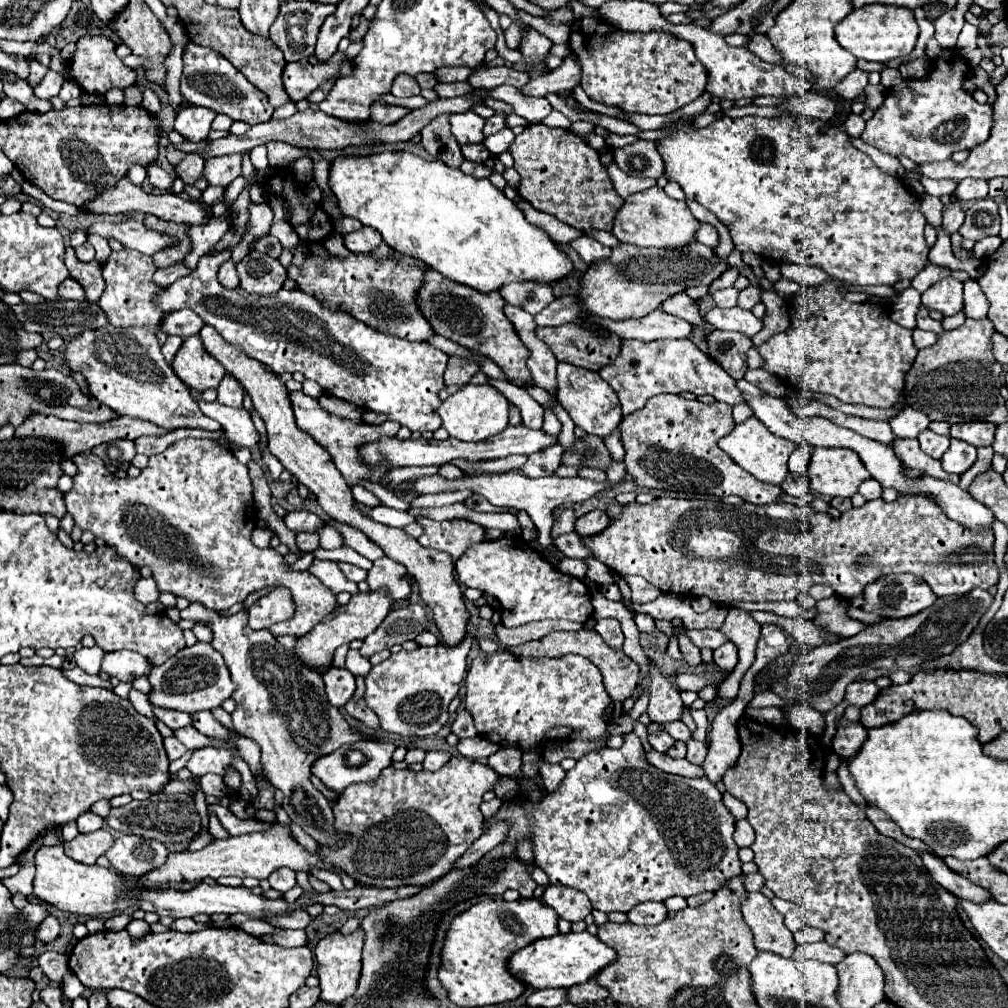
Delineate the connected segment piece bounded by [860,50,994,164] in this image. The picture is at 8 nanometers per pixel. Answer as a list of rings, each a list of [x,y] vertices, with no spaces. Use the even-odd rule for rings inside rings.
[[[958,50],[942,52],[932,62],[930,80],[904,80],[888,90],[884,104],[874,110],[860,138],[884,154],[906,156],[916,164],[944,162],[958,150],[972,150],[982,144],[990,136],[994,116],[990,104],[978,104],[962,90],[968,72],[968,64]]]

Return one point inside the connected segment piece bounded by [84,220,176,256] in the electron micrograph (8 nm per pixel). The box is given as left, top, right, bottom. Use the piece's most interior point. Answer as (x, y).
(132, 234)

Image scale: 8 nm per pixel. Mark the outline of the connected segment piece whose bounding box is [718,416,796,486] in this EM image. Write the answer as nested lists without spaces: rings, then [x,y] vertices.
[[[754,416],[742,424],[736,424],[736,428],[728,436],[724,436],[718,444],[722,450],[726,450],[726,454],[738,466],[742,466],[746,472],[750,472],[756,480],[766,482],[766,484],[776,484],[776,486],[784,484],[784,480],[788,476],[788,460],[796,448],[796,444],[792,444],[792,440],[784,440],[782,436],[772,436],[772,432],[768,428],[764,428],[764,424],[760,424],[760,420],[756,420]]]

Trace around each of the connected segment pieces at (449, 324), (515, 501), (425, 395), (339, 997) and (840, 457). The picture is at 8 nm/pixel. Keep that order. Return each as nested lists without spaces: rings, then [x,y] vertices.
[[[422,268],[424,270],[424,284],[416,292],[416,302],[422,312],[422,316],[430,322],[436,334],[472,350],[478,352],[490,360],[494,360],[510,378],[512,384],[516,386],[528,386],[534,384],[530,378],[530,372],[526,368],[526,358],[528,350],[520,342],[518,334],[512,328],[512,322],[504,316],[504,298],[500,292],[476,292],[474,288],[454,284],[452,280],[440,276],[432,268]]]
[[[508,472],[508,474],[480,474],[480,476],[462,476],[458,480],[442,478],[440,474],[434,476],[420,476],[412,480],[408,492],[414,496],[422,494],[440,494],[440,492],[458,492],[458,490],[470,490],[472,494],[484,496],[494,506],[512,506],[516,510],[526,510],[532,518],[532,522],[538,528],[538,542],[546,546],[549,551],[557,551],[557,557],[562,560],[565,555],[551,544],[550,530],[554,526],[552,510],[558,506],[572,506],[574,502],[582,502],[592,498],[604,488],[610,488],[612,484],[606,480],[602,484],[584,480],[584,478],[558,478],[558,476],[546,476],[546,478],[528,478],[522,472]]]
[[[232,250],[216,252],[216,256],[212,256],[210,252],[204,254],[198,260],[196,270],[176,280],[168,288],[156,292],[156,298],[152,298],[154,304],[162,312],[176,312],[182,308],[194,310],[206,324],[214,326],[216,332],[220,332],[220,336],[226,342],[240,346],[246,356],[264,362],[276,374],[302,372],[306,378],[318,382],[322,390],[328,392],[330,396],[346,400],[358,408],[384,414],[388,420],[396,420],[400,426],[406,426],[412,432],[416,430],[434,432],[440,428],[442,420],[438,416],[438,408],[442,400],[438,398],[438,392],[446,388],[444,370],[446,370],[448,354],[432,348],[426,342],[408,342],[398,336],[376,332],[374,328],[368,328],[364,322],[348,316],[348,312],[332,310],[322,300],[314,300],[314,296],[302,292],[300,288],[296,290],[282,288],[278,294],[270,294],[270,296],[248,294],[242,288],[226,290],[220,286],[216,272],[220,270],[220,264],[224,264],[224,260],[228,260],[230,256]]]
[[[358,928],[350,936],[342,934],[328,934],[322,938],[316,946],[316,970],[320,978],[320,988],[322,988],[322,1000],[328,1004],[340,1006],[344,1000],[348,1000],[360,980],[360,970],[362,970],[362,946],[364,946],[364,930]]]
[[[812,448],[808,478],[814,494],[852,496],[870,472],[850,448]]]

